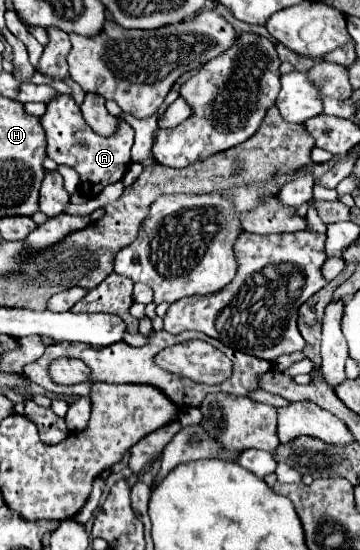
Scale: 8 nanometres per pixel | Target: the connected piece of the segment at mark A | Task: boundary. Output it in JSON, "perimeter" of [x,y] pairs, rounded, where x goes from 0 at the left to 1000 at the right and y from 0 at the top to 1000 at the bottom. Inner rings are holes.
{"perimeter":[[[161,169],[128,187],[128,205],[111,213],[111,224],[133,253],[133,285],[217,311],[228,351],[267,351],[267,344],[322,333],[344,322],[361,300],[361,267],[372,260],[372,235],[350,220],[333,220],[306,249],[283,249],[261,242],[250,227],[239,227],[211,184],[194,173]]]}

